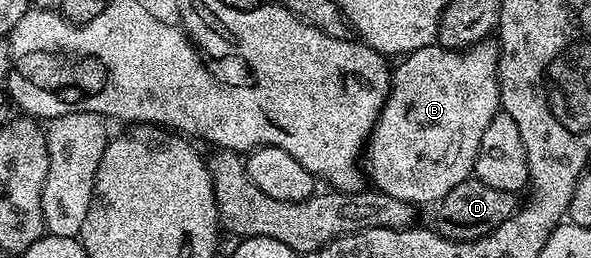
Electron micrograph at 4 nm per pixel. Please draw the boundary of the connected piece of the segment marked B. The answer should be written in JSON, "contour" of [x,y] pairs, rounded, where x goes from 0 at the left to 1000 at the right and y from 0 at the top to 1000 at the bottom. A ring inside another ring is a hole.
{"contour":[[[832,151],[809,159],[783,198],[751,190],[733,167],[689,209],[679,233],[684,240],[662,271],[663,333],[657,345],[657,380],[629,500],[629,527],[619,550],[619,671],[641,744],[690,779],[699,802],[729,798],[743,787],[755,740],[768,740],[775,709],[800,682],[809,554],[816,554],[829,461],[848,434],[844,225],[844,171]]]}

